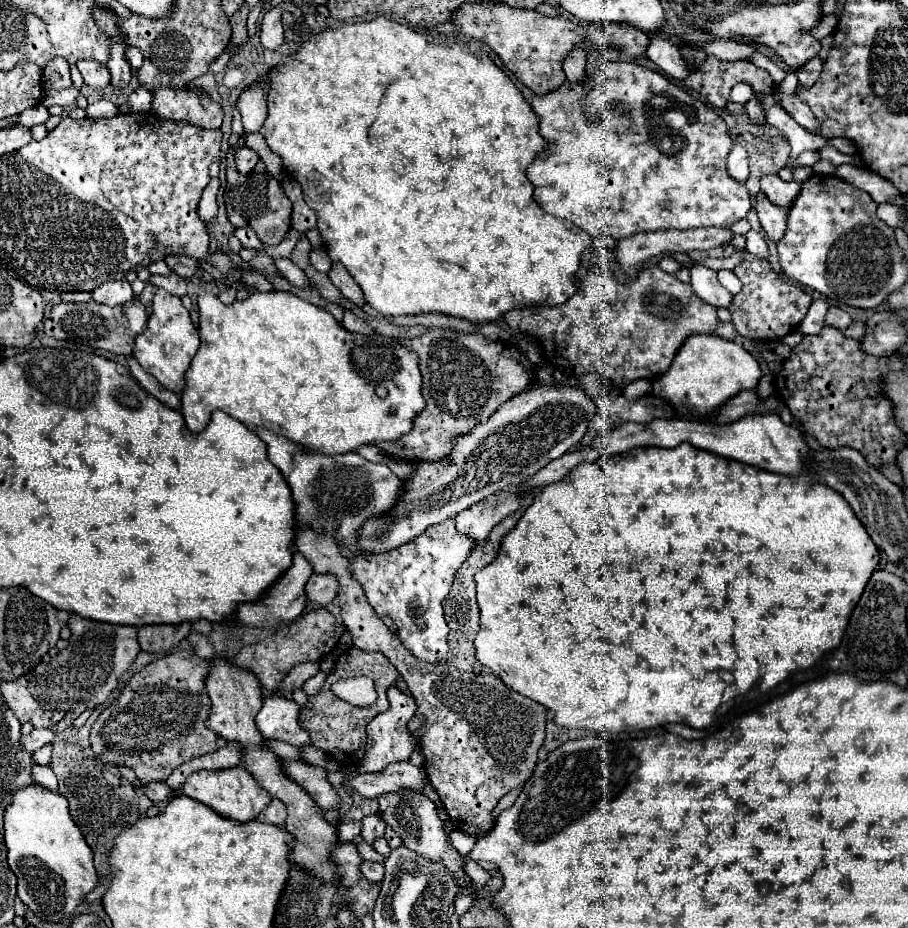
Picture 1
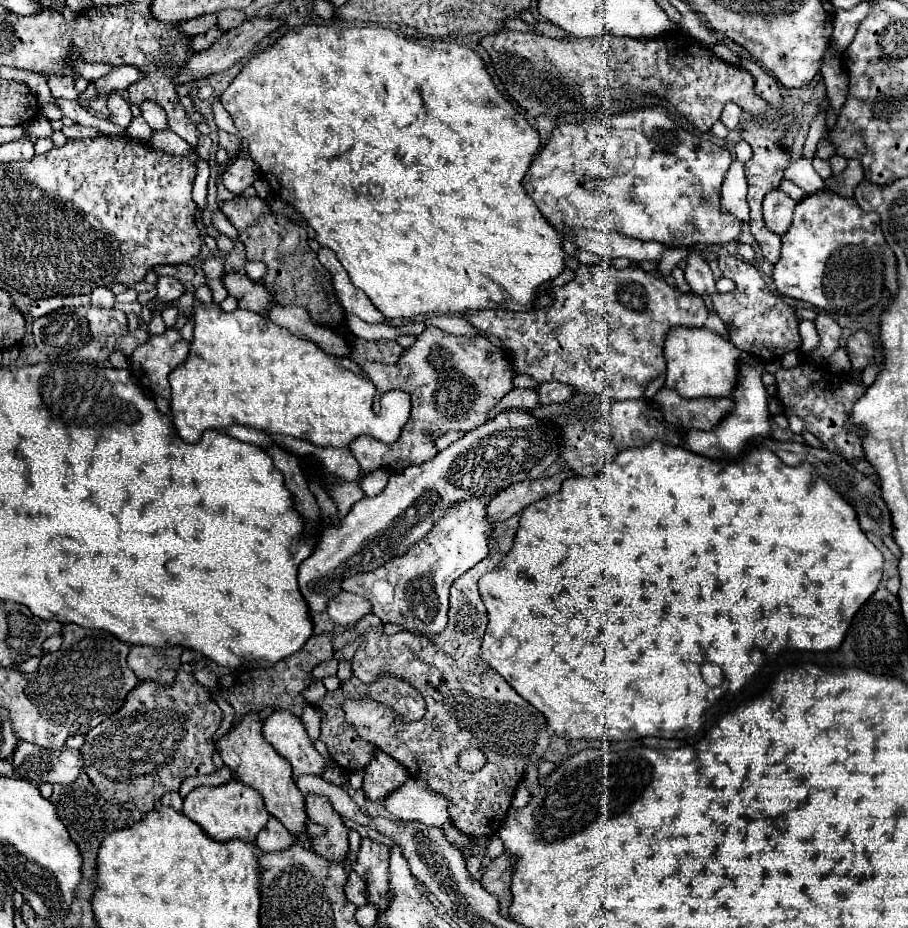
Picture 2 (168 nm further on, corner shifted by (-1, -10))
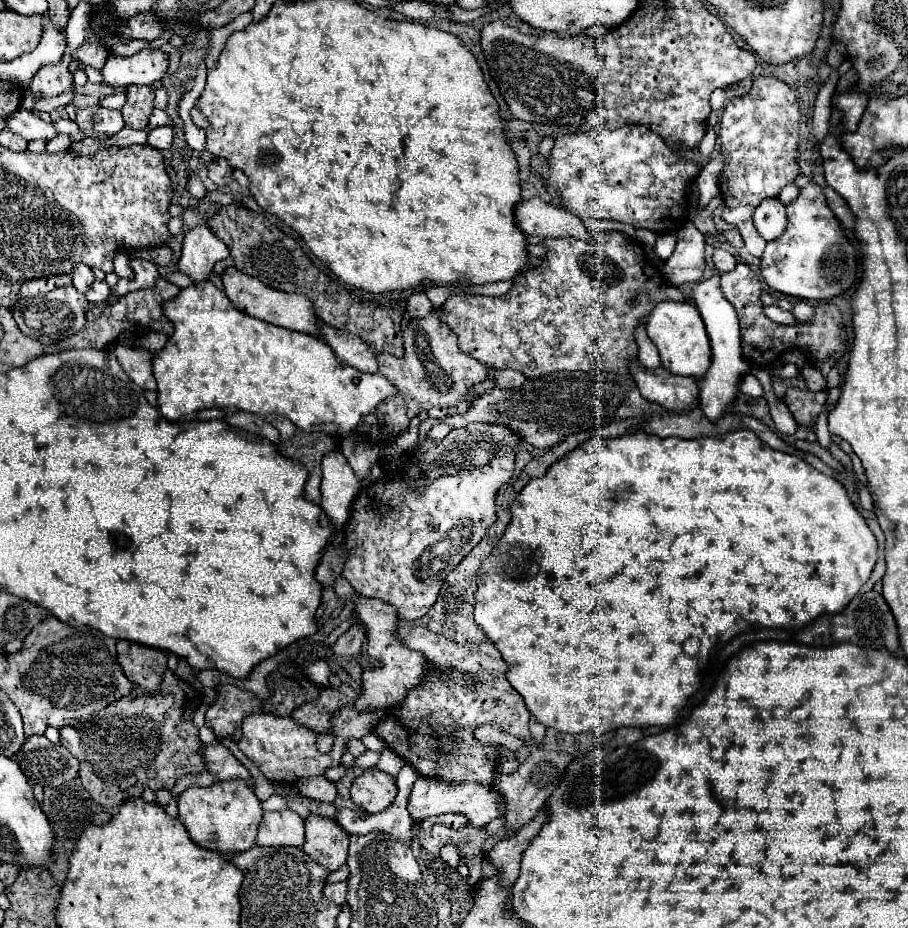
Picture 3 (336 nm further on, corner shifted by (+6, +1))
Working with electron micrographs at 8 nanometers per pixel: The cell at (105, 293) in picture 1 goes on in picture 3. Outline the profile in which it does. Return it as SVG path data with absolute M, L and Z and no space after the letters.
M74 264L74 272L72 272L72 286L78 292L86 292L90 288L90 284L94 282L94 274L86 264Z

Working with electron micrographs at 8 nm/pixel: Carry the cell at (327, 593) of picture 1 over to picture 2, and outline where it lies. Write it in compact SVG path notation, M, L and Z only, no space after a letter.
M341 591L333 599L329 599L329 607L325 611L331 617L331 621L339 625L353 625L355 621L359 621L363 615L371 611L371 605L361 595Z

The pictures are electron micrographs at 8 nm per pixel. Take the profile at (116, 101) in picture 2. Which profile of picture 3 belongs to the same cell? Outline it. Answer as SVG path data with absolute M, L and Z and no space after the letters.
M98 108L92 116L92 126L96 134L106 134L106 136L114 136L124 128L124 120L120 110L108 110L108 108Z

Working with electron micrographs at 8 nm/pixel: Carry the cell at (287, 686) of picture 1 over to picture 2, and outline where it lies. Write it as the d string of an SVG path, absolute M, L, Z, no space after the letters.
M331 659L329 663L319 663L313 673L311 673L311 681L317 681L317 679L325 679L329 675L335 675L337 673L337 659Z

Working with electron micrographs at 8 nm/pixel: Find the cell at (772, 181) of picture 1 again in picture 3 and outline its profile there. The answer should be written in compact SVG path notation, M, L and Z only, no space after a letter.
M776 198L764 200L754 210L754 226L766 242L776 240L786 228L786 206Z

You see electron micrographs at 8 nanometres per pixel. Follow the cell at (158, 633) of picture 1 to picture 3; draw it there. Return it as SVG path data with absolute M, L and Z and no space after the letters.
M118 640L118 664L122 666L124 676L146 692L156 692L166 672L168 654L148 646L132 644L128 640Z

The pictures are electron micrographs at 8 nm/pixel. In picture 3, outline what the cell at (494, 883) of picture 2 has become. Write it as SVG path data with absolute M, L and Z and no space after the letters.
M542 808L538 812L538 816L534 816L528 824L524 824L516 836L508 838L508 840L502 840L498 842L490 854L488 854L488 860L498 866L498 870L502 872L502 886L506 888L512 888L512 884L516 882L518 874L520 874L520 860L522 860L522 854L524 850L530 846L532 838L540 832L540 828L544 826L544 822L548 820L548 808Z

